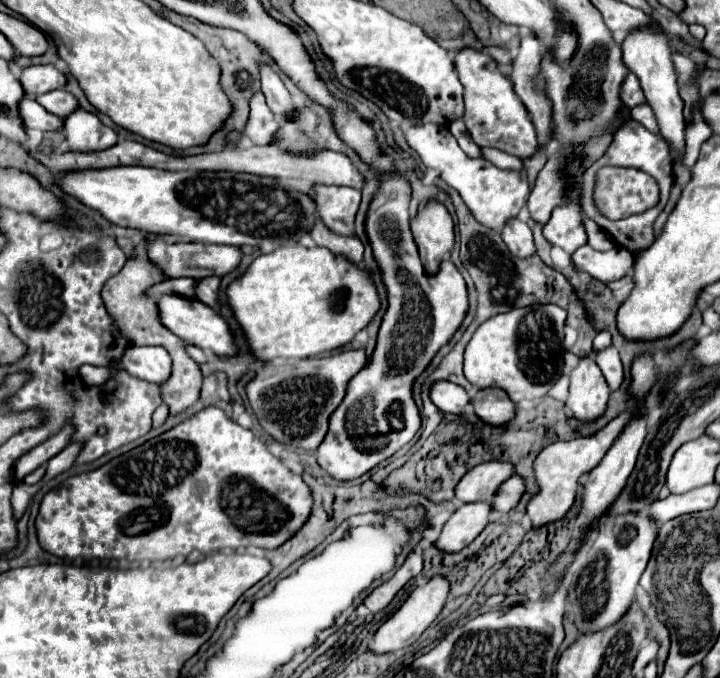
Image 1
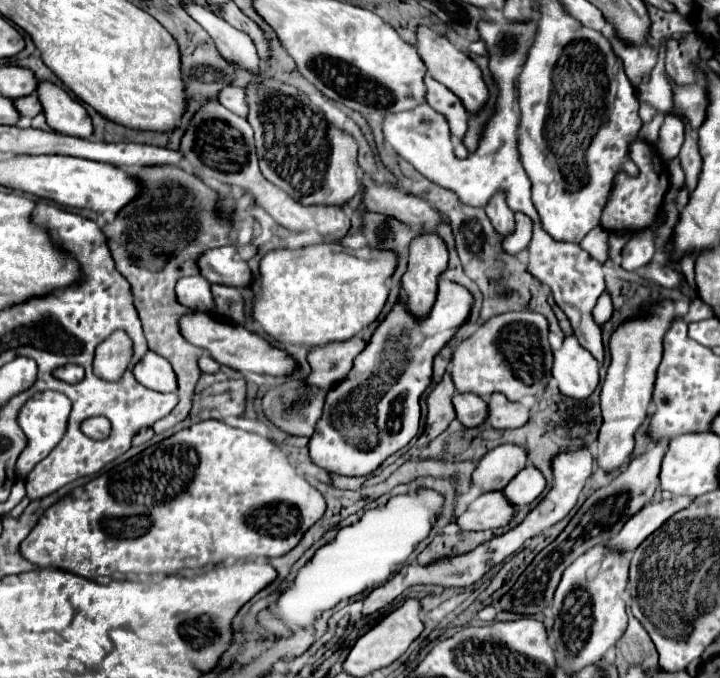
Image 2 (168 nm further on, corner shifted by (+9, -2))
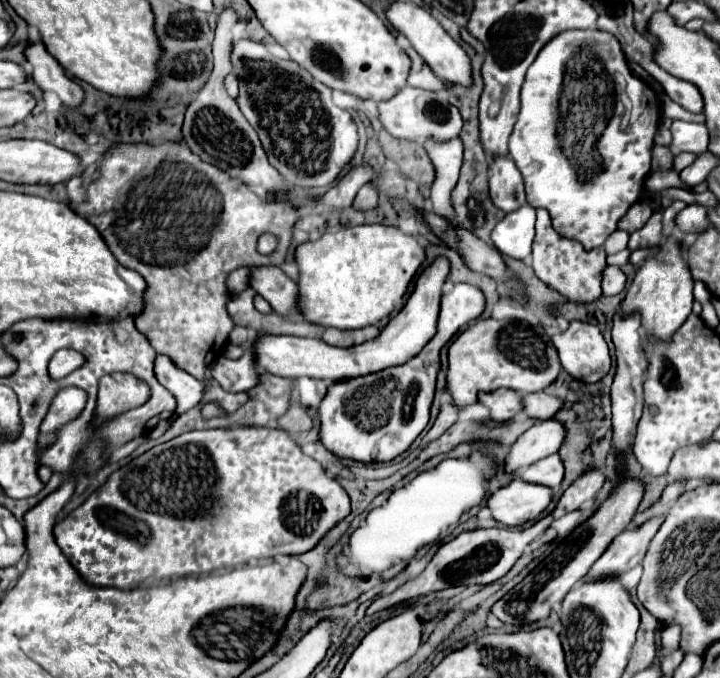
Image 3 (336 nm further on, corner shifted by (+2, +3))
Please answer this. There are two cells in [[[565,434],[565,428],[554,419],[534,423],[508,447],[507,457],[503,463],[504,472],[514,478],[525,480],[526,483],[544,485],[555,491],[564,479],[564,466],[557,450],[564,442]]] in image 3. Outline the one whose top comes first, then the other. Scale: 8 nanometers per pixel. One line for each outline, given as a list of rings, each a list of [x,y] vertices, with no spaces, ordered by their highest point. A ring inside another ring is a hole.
[[[554,419],[534,423],[508,447],[504,472],[520,477],[533,463],[557,453],[565,434],[565,428]]]
[[[555,453],[530,465],[518,479],[534,485],[544,485],[555,491],[564,479],[564,466],[558,453]]]

